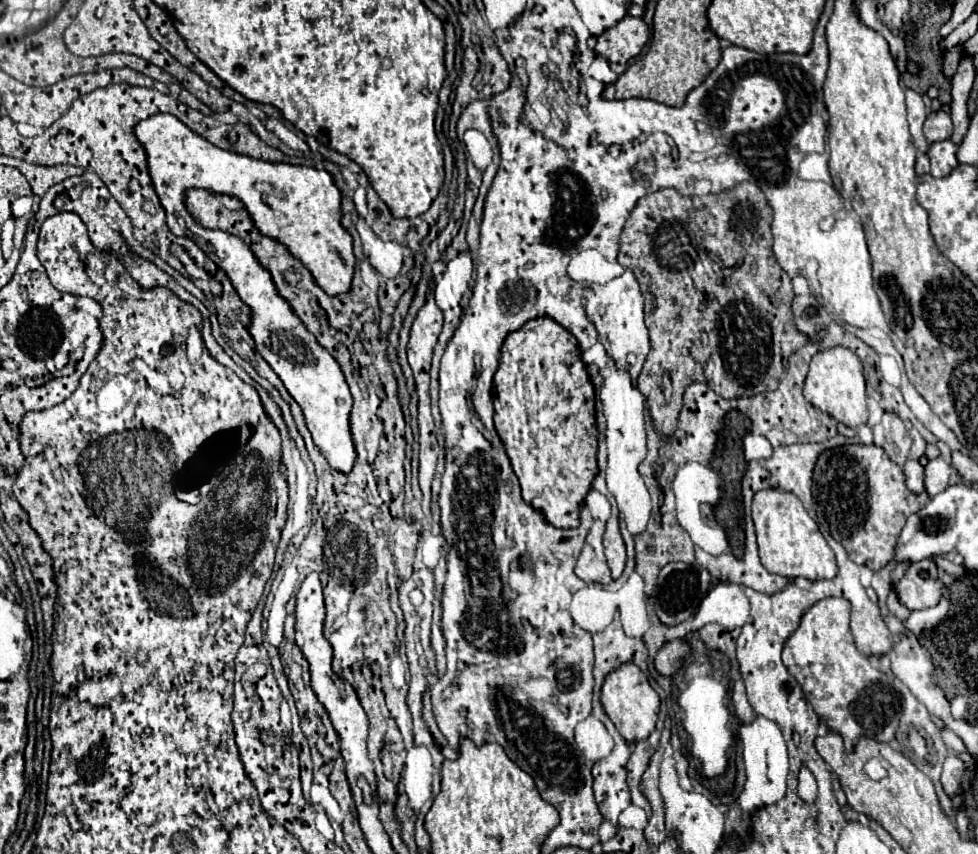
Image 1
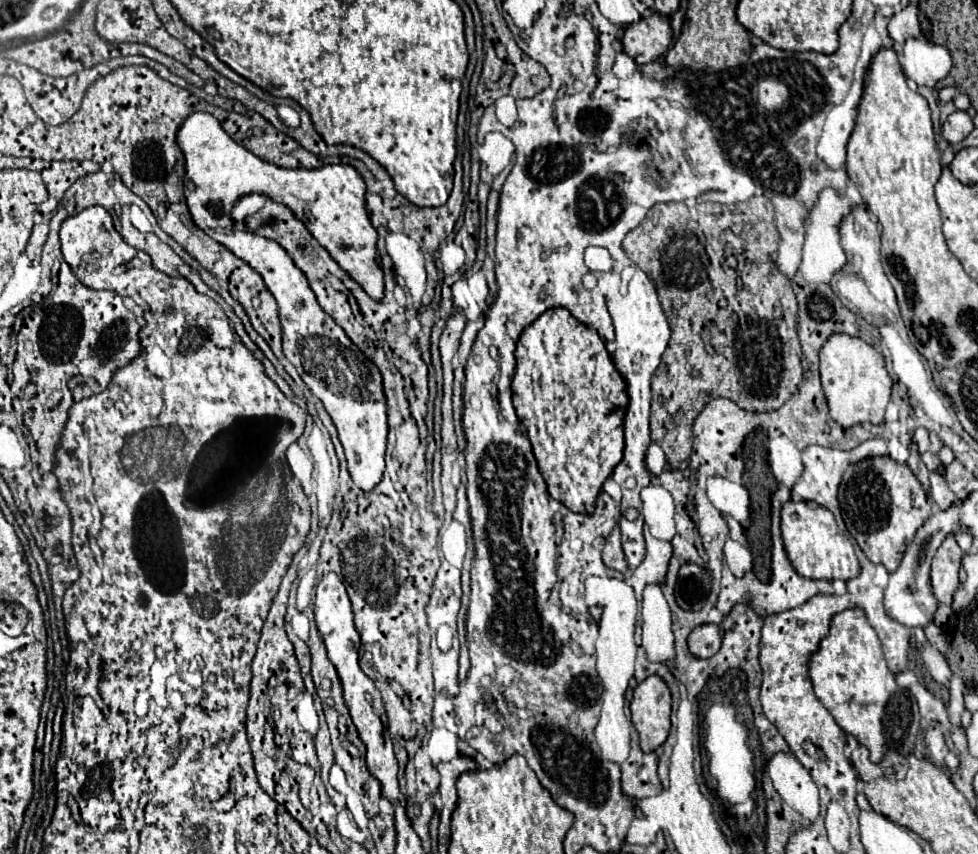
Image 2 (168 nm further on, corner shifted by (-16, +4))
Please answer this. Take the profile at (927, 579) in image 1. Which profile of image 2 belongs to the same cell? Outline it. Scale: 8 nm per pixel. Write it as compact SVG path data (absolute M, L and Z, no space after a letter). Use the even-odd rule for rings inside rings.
M950 534L942 546L938 548L934 562L932 562L932 590L938 598L938 612L936 612L936 626L946 624L948 616L952 614L952 594L958 586L958 558L962 558L962 550L956 544L954 536Z

